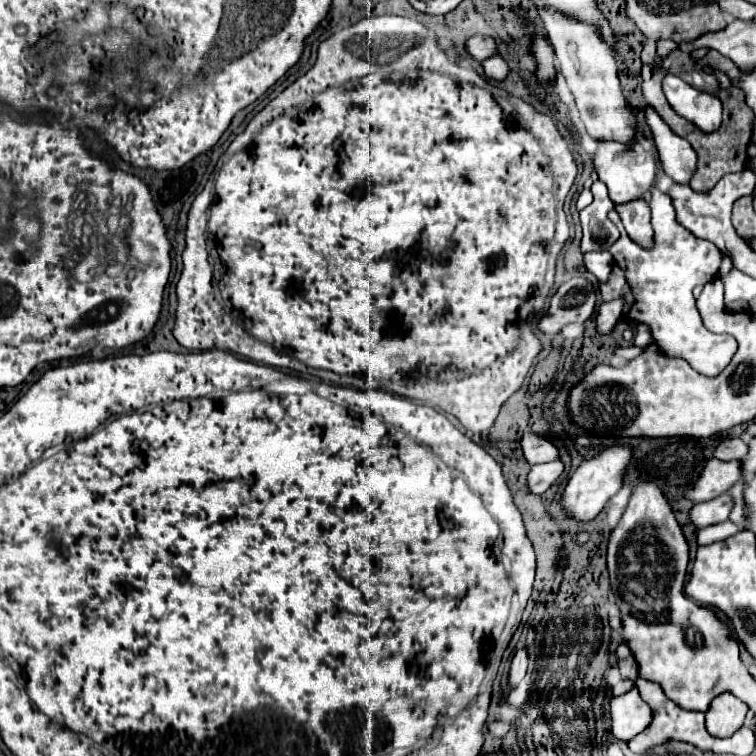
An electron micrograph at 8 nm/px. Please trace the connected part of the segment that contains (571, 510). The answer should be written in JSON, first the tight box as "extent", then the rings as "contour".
{"extent":[561,447,631,523],"contour":[[[609,447],[601,455],[589,459],[589,461],[583,461],[571,475],[567,487],[563,489],[561,507],[565,509],[565,513],[579,523],[593,521],[597,517],[597,513],[605,507],[605,503],[611,499],[611,495],[615,495],[621,489],[623,475],[625,475],[625,469],[629,467],[629,463],[631,463],[629,447]]]}

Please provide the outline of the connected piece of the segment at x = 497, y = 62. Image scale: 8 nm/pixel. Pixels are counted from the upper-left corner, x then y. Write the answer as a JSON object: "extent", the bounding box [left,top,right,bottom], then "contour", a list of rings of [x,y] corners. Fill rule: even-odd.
{"extent":[481,55,509,81],"contour":[[[497,55],[497,57],[489,57],[489,59],[485,59],[481,65],[483,65],[483,71],[485,71],[485,75],[487,75],[489,79],[503,81],[503,79],[507,77],[509,67],[507,67],[507,63],[505,63],[499,55]]]}

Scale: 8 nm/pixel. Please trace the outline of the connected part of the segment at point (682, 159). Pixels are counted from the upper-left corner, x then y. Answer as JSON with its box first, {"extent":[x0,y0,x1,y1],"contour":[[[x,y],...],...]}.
{"extent":[645,105,697,183],"contour":[[[649,105],[645,107],[645,121],[653,133],[653,141],[655,141],[663,171],[675,183],[689,183],[697,163],[697,155],[693,147],[685,139],[677,137],[673,129],[669,129],[669,125],[665,125],[659,113]]]}

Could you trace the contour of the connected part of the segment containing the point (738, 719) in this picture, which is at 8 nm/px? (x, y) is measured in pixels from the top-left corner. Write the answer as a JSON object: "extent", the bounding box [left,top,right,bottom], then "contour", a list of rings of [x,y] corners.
{"extent":[707,693,749,737],"contour":[[[731,693],[717,695],[707,709],[707,731],[715,737],[731,737],[741,729],[747,709],[749,707]]]}

